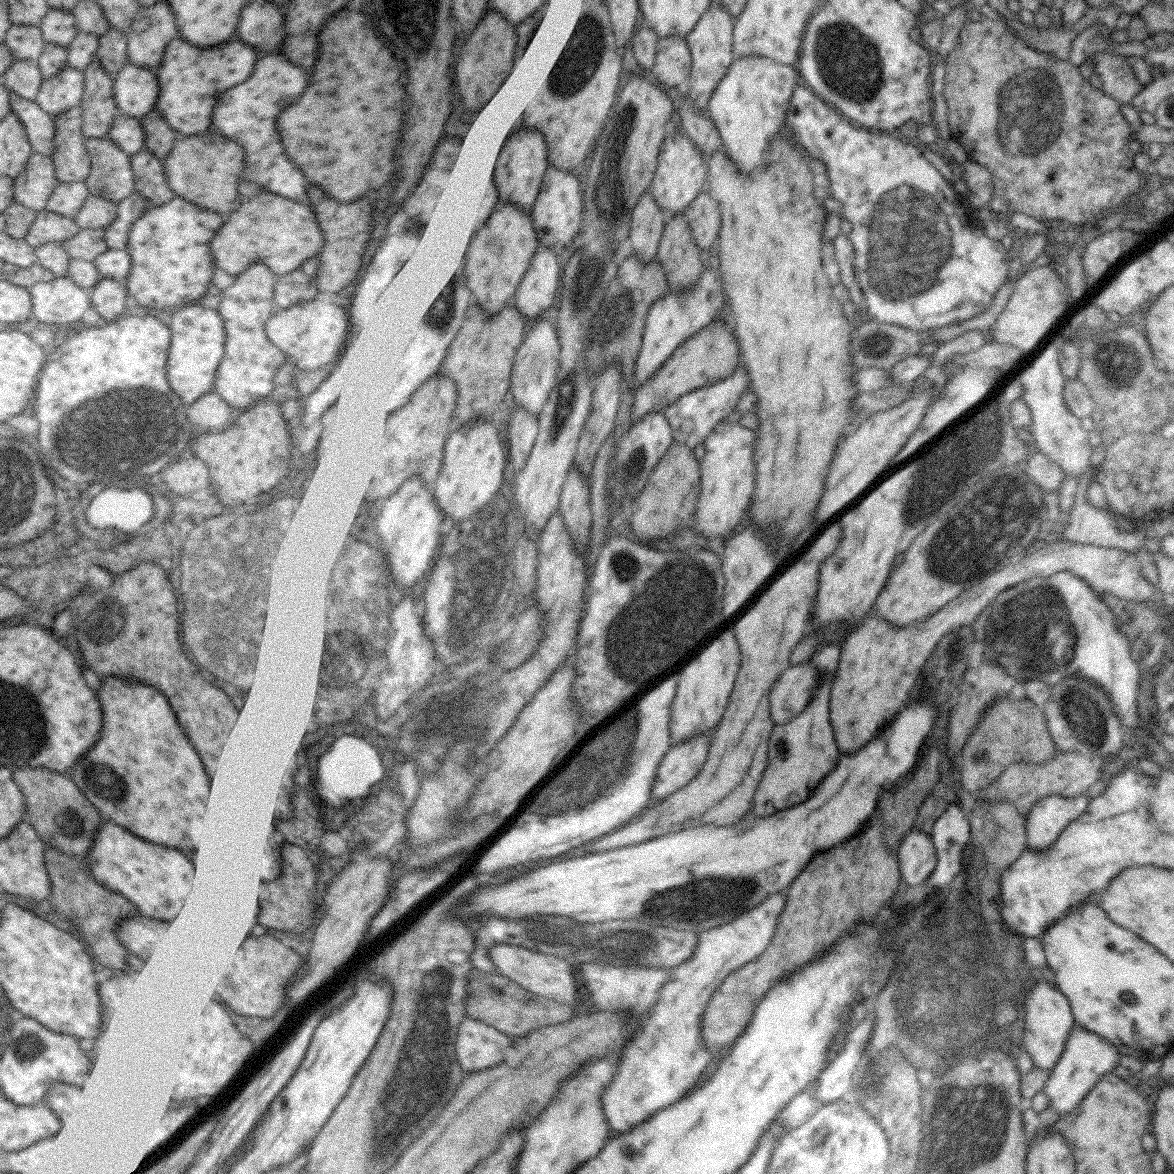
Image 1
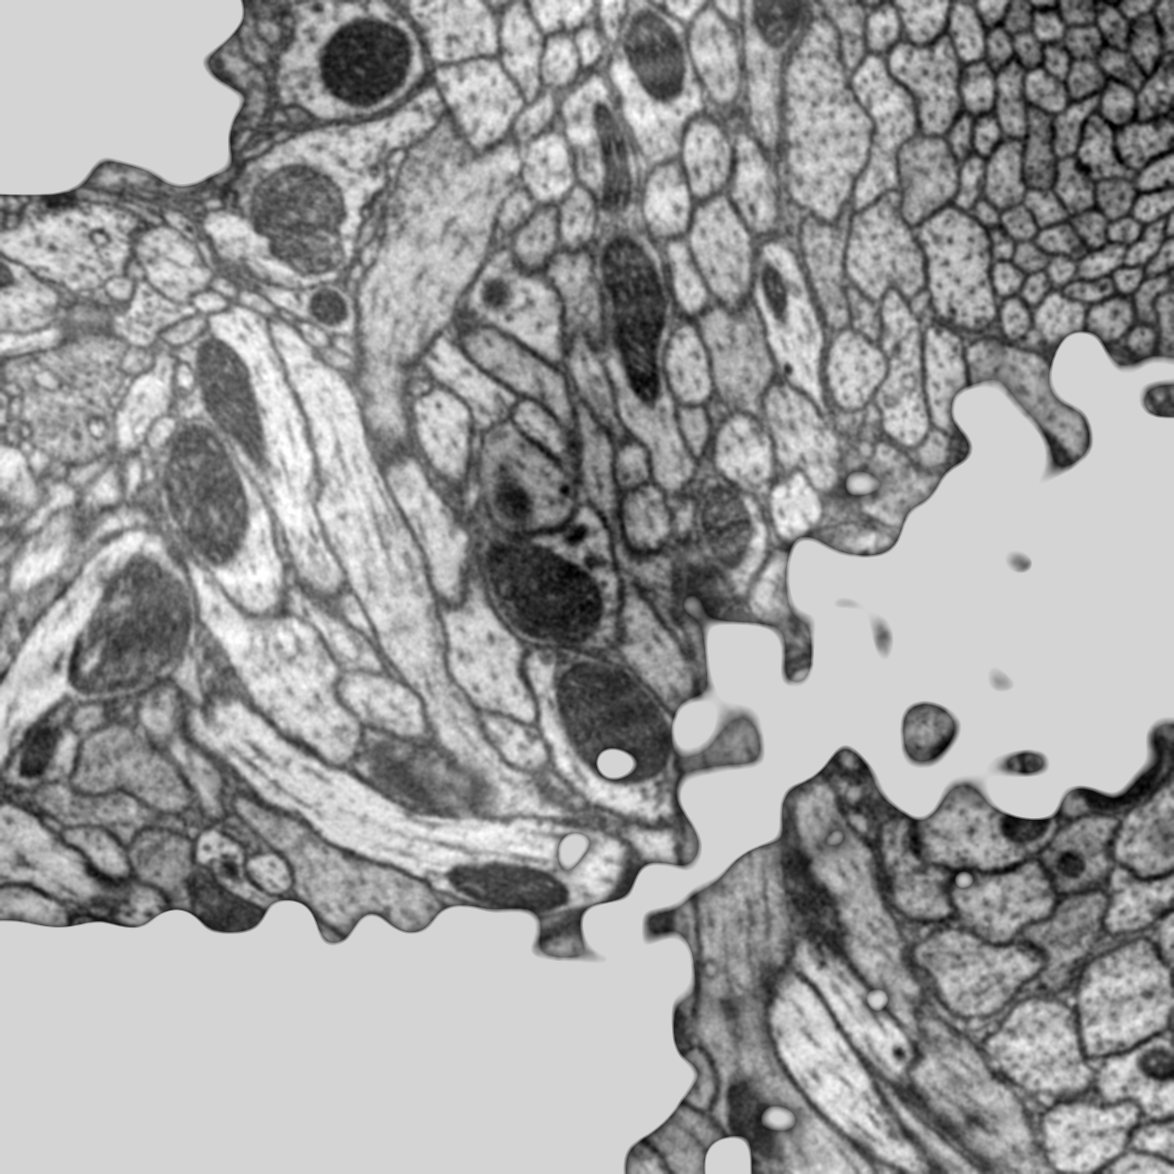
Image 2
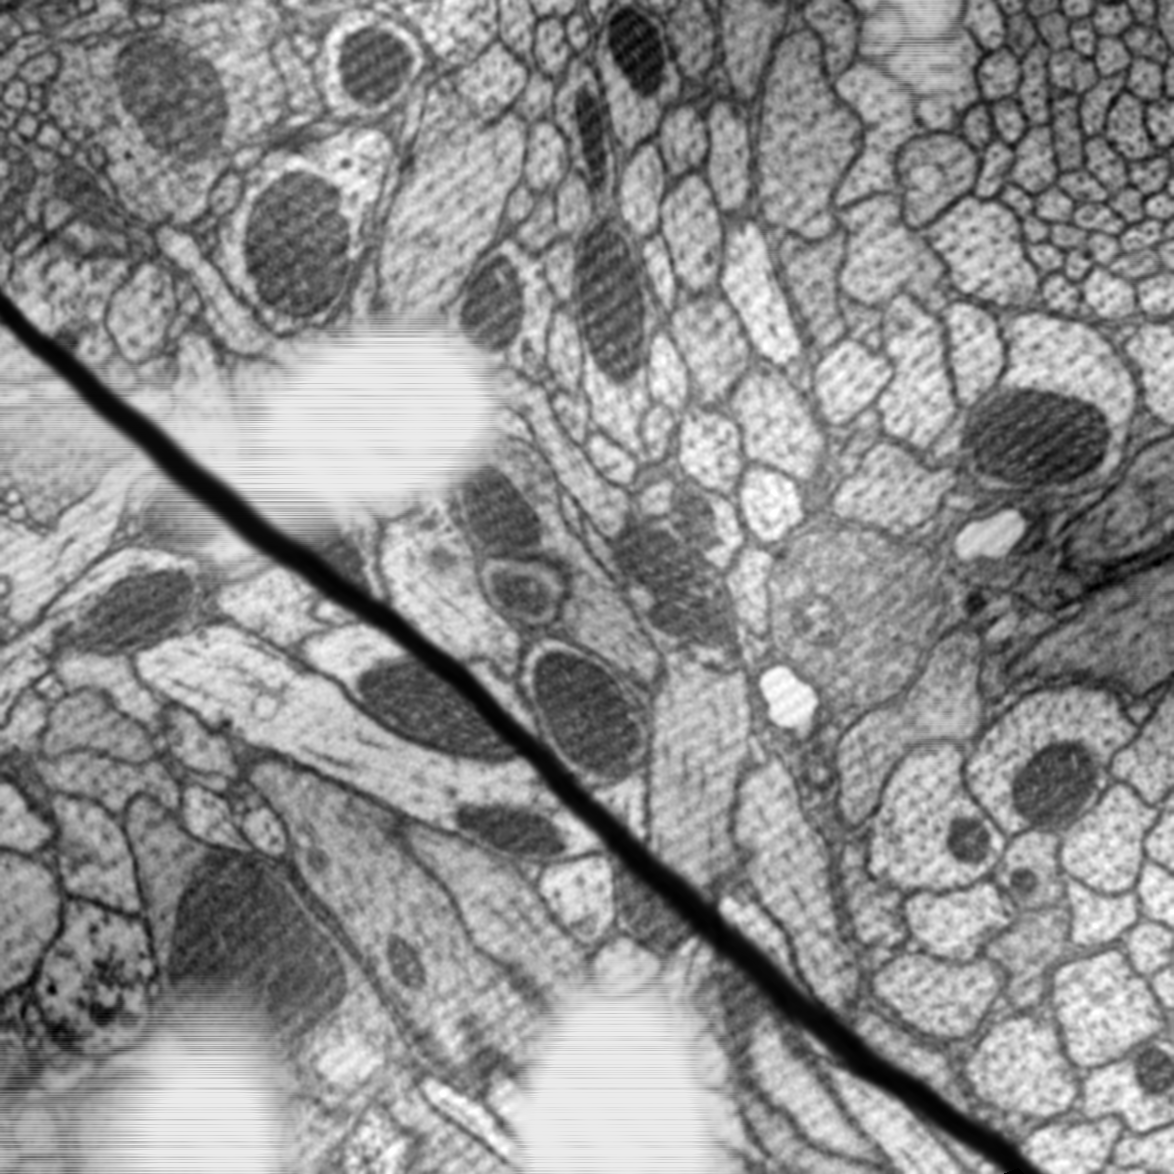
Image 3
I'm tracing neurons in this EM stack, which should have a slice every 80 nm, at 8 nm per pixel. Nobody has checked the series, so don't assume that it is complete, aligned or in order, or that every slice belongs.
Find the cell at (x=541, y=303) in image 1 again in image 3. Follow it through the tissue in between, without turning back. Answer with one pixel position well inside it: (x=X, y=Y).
(x=655, y=256)

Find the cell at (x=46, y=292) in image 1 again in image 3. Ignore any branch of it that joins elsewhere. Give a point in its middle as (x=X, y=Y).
(x=1111, y=296)

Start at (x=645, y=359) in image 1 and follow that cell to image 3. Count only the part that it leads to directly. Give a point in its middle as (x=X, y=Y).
(x=507, y=310)

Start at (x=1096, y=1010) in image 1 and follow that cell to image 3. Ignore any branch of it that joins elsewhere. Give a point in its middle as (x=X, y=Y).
(x=95, y=997)

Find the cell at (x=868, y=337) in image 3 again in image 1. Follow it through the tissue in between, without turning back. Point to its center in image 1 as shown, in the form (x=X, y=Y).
(x=295, y=287)

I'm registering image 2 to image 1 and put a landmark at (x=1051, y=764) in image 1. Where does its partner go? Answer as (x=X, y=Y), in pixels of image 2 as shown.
(x=84, y=789)

